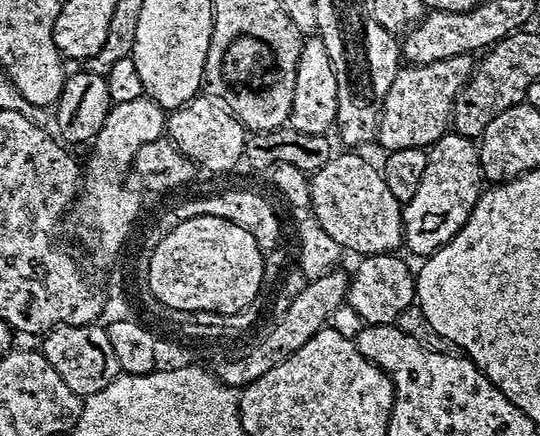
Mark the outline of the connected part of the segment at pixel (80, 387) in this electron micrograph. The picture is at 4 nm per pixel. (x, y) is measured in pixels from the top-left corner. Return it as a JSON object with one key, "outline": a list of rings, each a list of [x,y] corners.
{"outline":[[[93,324],[90,326],[55,326],[47,334],[43,335],[42,352],[46,360],[66,380],[70,392],[87,396],[94,392],[102,392],[106,384],[110,384],[122,373],[118,364],[118,355],[110,345],[110,336],[103,325]]]}

